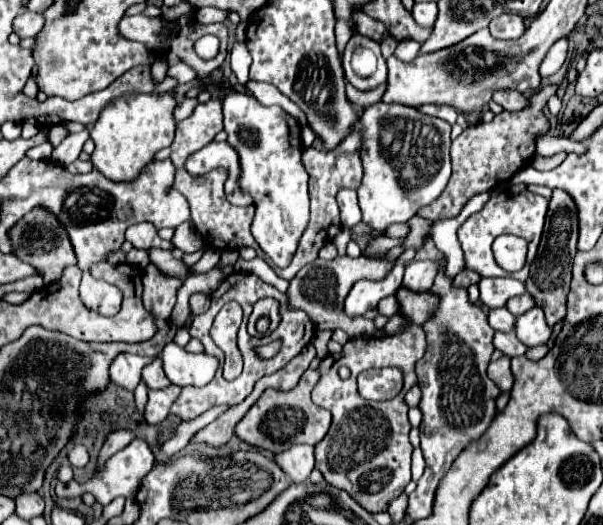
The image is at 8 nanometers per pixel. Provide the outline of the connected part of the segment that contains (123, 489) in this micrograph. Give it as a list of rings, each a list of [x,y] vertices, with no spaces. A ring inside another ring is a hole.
[[[134,439],[122,451],[118,451],[116,455],[112,455],[90,481],[84,484],[78,484],[74,479],[68,481],[68,483],[60,483],[58,481],[56,487],[54,487],[54,491],[56,491],[58,497],[80,497],[80,495],[89,492],[94,495],[100,505],[106,506],[116,497],[134,498],[140,481],[150,473],[152,465],[154,465],[154,455],[152,455],[148,443],[142,441],[142,439]]]

